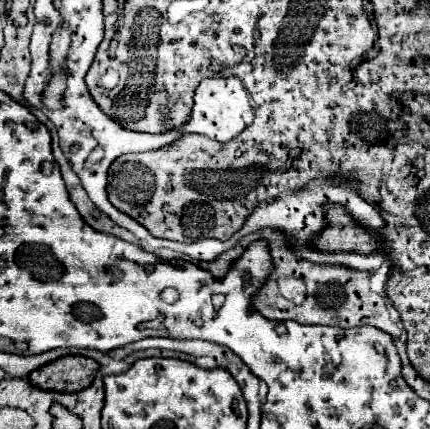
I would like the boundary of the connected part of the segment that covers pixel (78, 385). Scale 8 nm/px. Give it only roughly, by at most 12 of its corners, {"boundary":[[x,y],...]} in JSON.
{"boundary":[[61,356],[29,374],[39,390],[79,392],[99,364]]}

